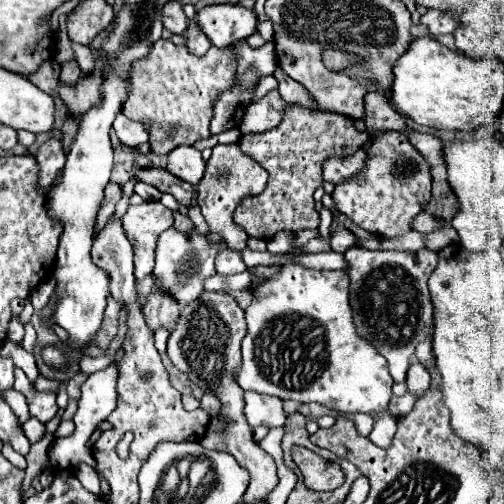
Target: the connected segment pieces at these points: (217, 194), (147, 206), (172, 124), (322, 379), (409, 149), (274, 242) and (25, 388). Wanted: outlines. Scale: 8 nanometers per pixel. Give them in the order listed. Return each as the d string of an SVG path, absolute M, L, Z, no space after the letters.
M238 144L214 146L212 156L208 160L208 170L198 184L198 206L202 208L202 216L208 224L208 230L220 234L228 248L234 248L238 251L246 248L248 234L240 226L234 224L232 214L244 196L260 194L264 190L266 182L268 182L268 172L260 164L256 164L252 158L242 154Z
M142 202L130 206L121 218L123 229L134 248L134 274L136 280L144 278L154 268L154 248L158 236L172 226L172 210L160 202Z
M160 38L156 40L156 44L152 44L146 58L132 62L130 76L128 76L128 100L124 102L122 112L136 122L152 122L152 128L148 132L152 150L154 154L168 154L176 146L194 144L196 140L210 136L208 128L212 120L212 100L216 100L220 92L226 92L234 84L234 74L236 74L234 44L228 48L210 46L206 56L196 58L184 46L174 46L170 40Z
M298 264L282 266L282 272L266 280L246 308L248 334L242 340L242 366L236 376L244 390L278 396L282 400L318 402L336 412L364 412L376 416L370 440L380 448L388 448L396 432L396 416L388 412L392 398L392 376L388 362L374 346L358 336L352 322L348 300L348 274L344 270L308 270Z
M386 130L368 148L364 168L340 182L332 192L332 200L334 206L356 226L372 234L394 238L410 230L410 220L430 200L430 186L432 168L428 160L408 142L404 134Z
M278 232L274 238L268 240L268 250L274 254L284 254L296 248L296 234L294 232Z
M16 372L16 374L18 374L18 380L16 380L14 388L26 394L28 406L30 406L30 414L36 416L42 424L52 420L59 409L58 404L56 404L56 394L54 392L32 392L28 382L20 382L20 372Z

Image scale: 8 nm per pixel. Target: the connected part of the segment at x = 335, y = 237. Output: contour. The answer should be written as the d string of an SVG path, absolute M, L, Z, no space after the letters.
M332 222L330 230L336 230L336 234L332 234L332 250L338 253L344 253L348 250L348 246L354 246L356 236L352 232L346 232L342 224Z

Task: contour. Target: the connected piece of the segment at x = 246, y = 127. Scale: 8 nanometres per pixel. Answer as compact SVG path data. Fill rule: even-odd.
M270 92L258 104L250 104L244 112L244 120L240 122L240 132L252 134L274 128L282 120L284 104L286 102L280 98L278 92Z

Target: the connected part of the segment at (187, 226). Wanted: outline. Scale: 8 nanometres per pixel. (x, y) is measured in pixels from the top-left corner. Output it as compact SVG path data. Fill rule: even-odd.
M174 212L174 228L176 230L180 230L180 232L188 232L188 234L192 234L192 232L196 232L196 226L194 226L194 222L186 216L186 214L182 214L182 212Z

